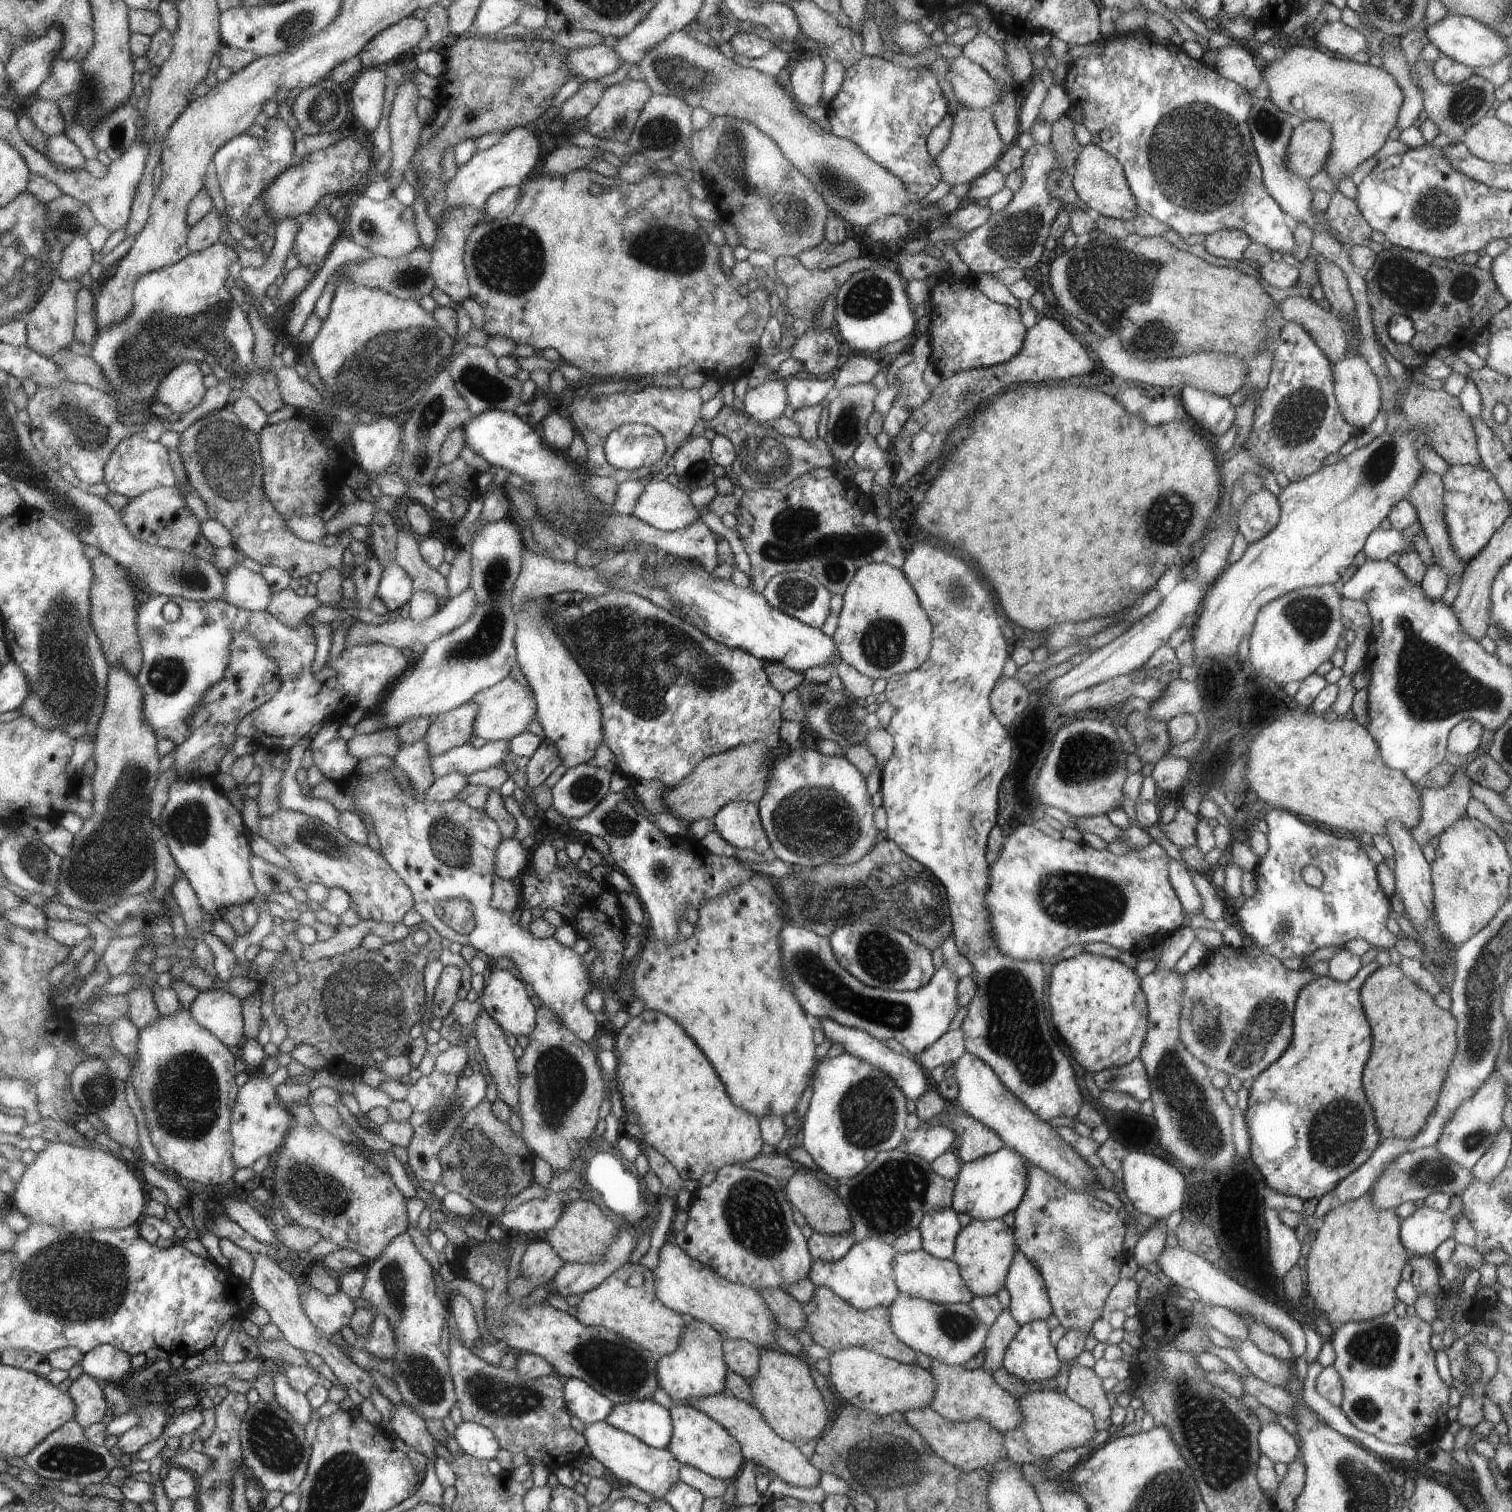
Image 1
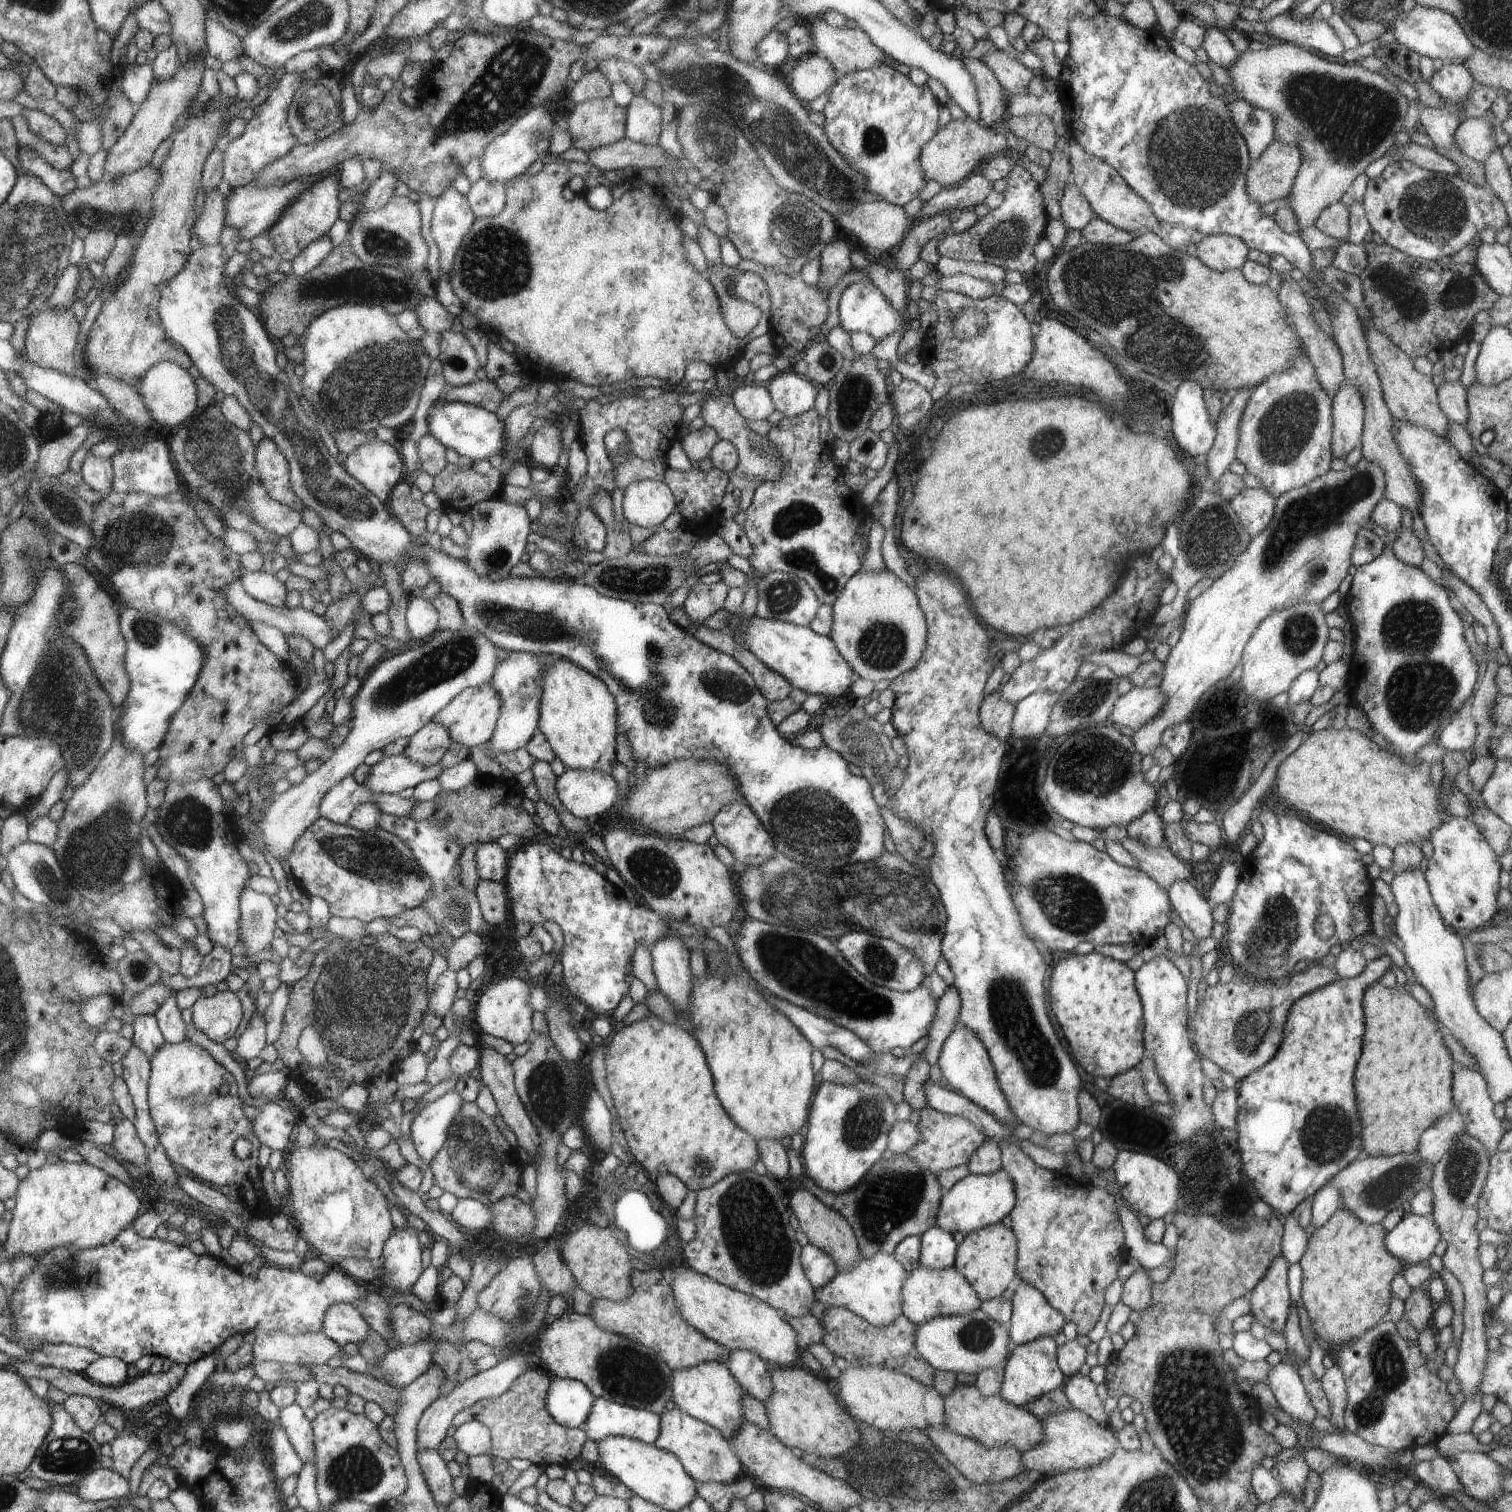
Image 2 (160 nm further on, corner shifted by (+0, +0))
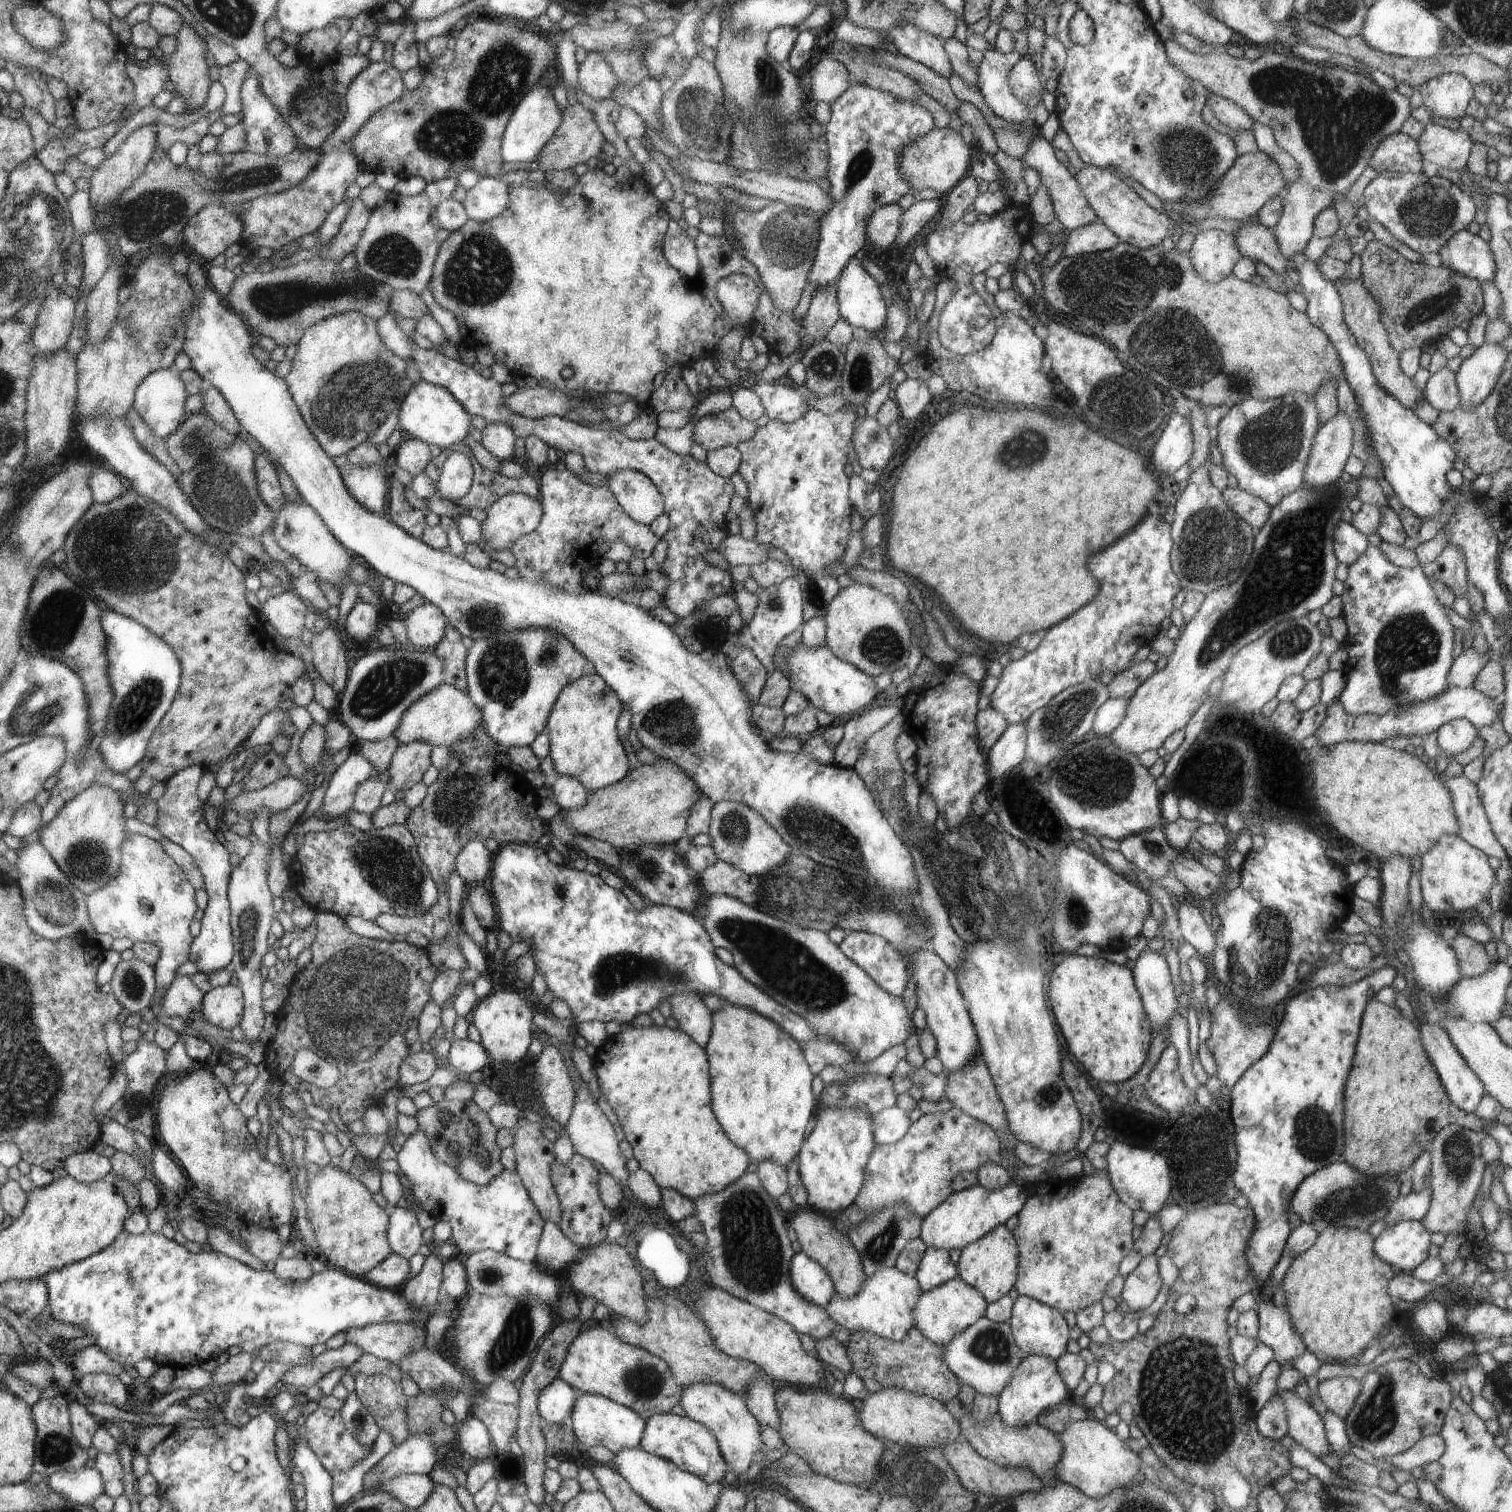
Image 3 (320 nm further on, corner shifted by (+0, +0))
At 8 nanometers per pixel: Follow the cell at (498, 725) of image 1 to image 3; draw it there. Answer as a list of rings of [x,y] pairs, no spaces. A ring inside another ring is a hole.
[[[445,682],[423,694],[405,710],[401,723],[393,734],[398,745],[408,745],[409,742],[420,741],[430,746],[447,747],[459,743],[462,739],[472,736],[472,733],[484,722],[482,711],[475,705],[469,693]]]

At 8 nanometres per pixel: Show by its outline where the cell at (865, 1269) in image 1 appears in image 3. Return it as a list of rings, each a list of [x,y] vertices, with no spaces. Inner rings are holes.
[[[894,1267],[879,1268],[872,1276],[868,1276],[861,1292],[854,1298],[843,1299],[835,1296],[824,1308],[835,1323],[847,1328],[850,1333],[867,1331],[885,1339],[900,1342],[915,1326],[914,1310],[922,1290],[918,1279],[904,1274]]]

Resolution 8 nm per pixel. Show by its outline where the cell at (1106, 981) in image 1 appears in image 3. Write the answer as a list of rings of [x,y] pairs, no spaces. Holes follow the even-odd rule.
[[[1077,953],[1060,962],[1053,971],[1048,990],[1048,1002],[1056,1024],[1066,1040],[1068,1052],[1088,1072],[1096,1083],[1119,1085],[1131,1079],[1145,1063],[1153,1037],[1153,1028],[1136,988],[1132,971],[1101,957],[1083,957]]]

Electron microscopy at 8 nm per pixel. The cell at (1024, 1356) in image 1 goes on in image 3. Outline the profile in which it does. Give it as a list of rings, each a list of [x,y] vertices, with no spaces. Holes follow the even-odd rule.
[[[1027,1355],[1015,1368],[1010,1384],[1000,1393],[997,1414],[1004,1425],[1012,1429],[1028,1426],[1046,1409],[1058,1407],[1070,1398],[1070,1392],[1057,1369],[1056,1361],[1040,1355]]]

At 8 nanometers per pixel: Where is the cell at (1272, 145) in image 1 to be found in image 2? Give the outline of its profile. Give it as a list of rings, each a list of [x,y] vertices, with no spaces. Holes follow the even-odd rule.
[[[1242,99],[1228,102],[1227,107],[1236,130],[1245,140],[1249,155],[1257,159],[1275,140],[1274,117]]]

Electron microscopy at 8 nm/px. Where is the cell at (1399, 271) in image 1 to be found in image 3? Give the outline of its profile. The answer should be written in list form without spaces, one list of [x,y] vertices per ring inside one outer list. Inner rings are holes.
[[[1374,239],[1360,253],[1361,281],[1379,304],[1390,344],[1397,353],[1407,348],[1438,342],[1466,320],[1483,310],[1479,280],[1461,275],[1448,267],[1428,267],[1410,261]]]

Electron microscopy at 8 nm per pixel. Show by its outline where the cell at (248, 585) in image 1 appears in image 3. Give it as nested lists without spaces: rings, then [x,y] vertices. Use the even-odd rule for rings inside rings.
[[[287,589],[277,596],[268,597],[262,605],[259,614],[267,623],[268,628],[273,632],[280,634],[284,638],[301,638],[302,632],[304,632],[304,624],[306,624],[306,612],[308,610],[308,604],[301,598],[298,598],[294,592]]]

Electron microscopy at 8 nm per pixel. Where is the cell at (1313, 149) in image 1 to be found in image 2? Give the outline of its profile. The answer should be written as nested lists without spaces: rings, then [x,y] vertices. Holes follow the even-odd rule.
[[[1279,140],[1272,141],[1266,150],[1251,162],[1245,178],[1245,193],[1251,201],[1260,206],[1288,196],[1301,164],[1302,155],[1296,145],[1284,145]]]

